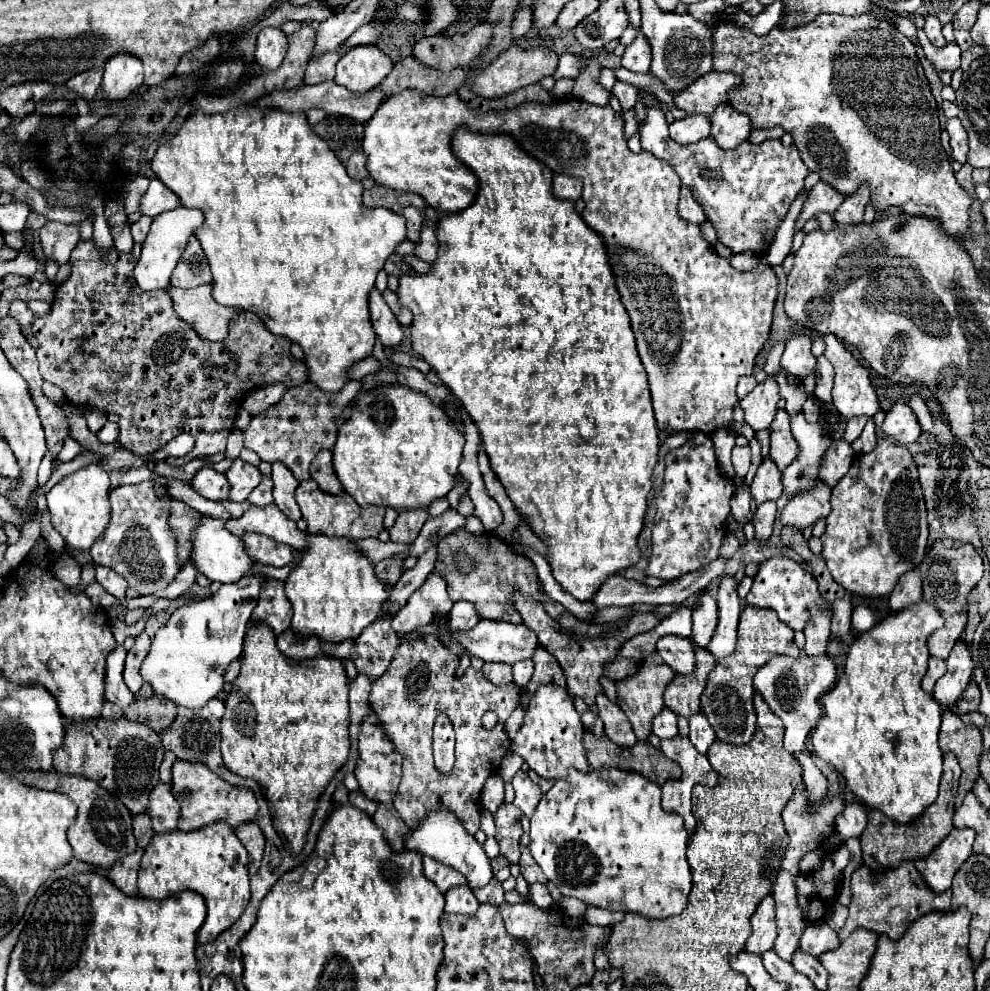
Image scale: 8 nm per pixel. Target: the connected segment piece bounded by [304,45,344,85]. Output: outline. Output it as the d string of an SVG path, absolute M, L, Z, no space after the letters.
M344 45L336 47L334 51L326 51L318 57L312 57L308 67L306 67L306 77L304 77L306 85L314 85L314 83L334 79L334 67L336 67L336 61L340 59L342 49L344 49Z

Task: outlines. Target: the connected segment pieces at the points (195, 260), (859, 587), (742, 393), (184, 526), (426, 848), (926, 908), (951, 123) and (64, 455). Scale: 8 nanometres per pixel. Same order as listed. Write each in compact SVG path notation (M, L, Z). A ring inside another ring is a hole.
M192 237L188 241L188 247L186 247L180 263L176 265L176 271L172 273L170 285L180 287L180 289L192 289L192 287L204 285L204 283L212 283L210 265L202 251L200 241L196 237Z
M878 439L874 451L856 455L850 471L836 483L832 511L822 533L822 557L830 575L860 597L886 597L900 575L920 565L928 547L928 521L918 467L904 445Z
M744 375L738 381L738 399L744 399L756 387L756 379L752 375Z
M172 501L170 528L176 533L178 543L178 558L180 567L184 567L190 560L192 551L191 537L201 523L202 517L183 502Z
M438 805L438 809L434 809L434 811L428 811L426 817L420 819L418 827L410 829L410 833L404 835L404 845L406 845L406 849L414 849L422 855L430 855L430 857L454 867L456 871L460 871L468 879L468 885L472 889L474 887L484 887L494 877L494 871L488 865L490 859L484 853L482 845L474 839L474 835L470 835L462 827L460 819L442 805Z
M912 859L902 861L894 869L886 869L886 871L878 871L878 873L870 873L870 869L866 865L862 865L860 869L856 869L852 873L850 889L852 889L850 915L848 915L846 925L838 931L840 941L844 941L854 929L860 929L860 927L874 931L874 933L886 933L894 941L900 939L904 935L904 931L908 929L908 925L890 925L888 923L888 915L894 907L900 907L908 913L908 923L930 911L950 911L950 891L934 893L922 879L922 875L916 869Z
M958 117L948 119L946 131L948 131L948 135L950 135L952 159L956 159L958 163L964 163L964 161L966 161L966 153L968 153L968 135L966 135L960 119L958 119Z
M66 437L64 445L62 445L62 451L56 457L56 467L62 465L62 463L66 463L66 461L70 461L70 459L74 459L78 453L80 453L80 445L72 437Z

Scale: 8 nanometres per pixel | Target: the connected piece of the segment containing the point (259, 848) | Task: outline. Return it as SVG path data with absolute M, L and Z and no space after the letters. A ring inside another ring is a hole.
M248 821L236 827L236 835L240 839L240 843L248 849L250 855L250 875L254 875L260 867L262 861L262 853L264 853L264 835L260 831L260 827L256 825L256 821Z

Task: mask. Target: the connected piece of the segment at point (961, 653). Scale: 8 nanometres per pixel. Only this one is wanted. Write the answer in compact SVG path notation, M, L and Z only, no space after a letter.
M958 641L954 645L954 649L946 661L948 661L948 669L936 681L934 699L938 699L938 703L942 703L944 707L952 707L956 703L956 699L960 697L960 693L964 691L964 687L972 679L974 661L970 657L968 647L962 641Z

